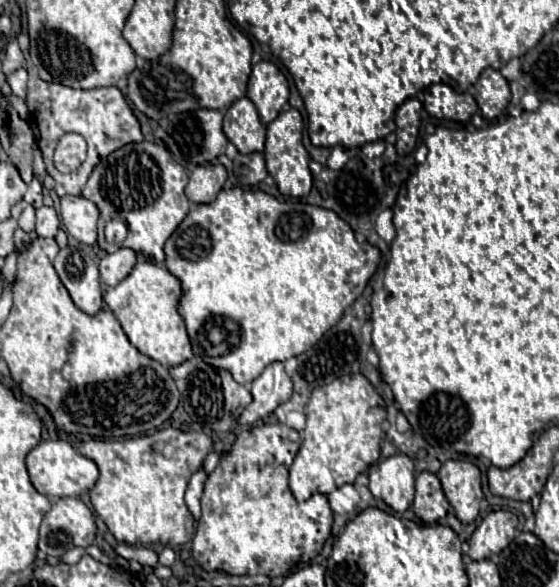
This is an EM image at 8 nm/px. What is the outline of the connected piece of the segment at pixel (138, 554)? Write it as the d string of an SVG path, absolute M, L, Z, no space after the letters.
M121 543L115 547L115 553L129 559L129 561L139 561L141 565L149 565L152 568L157 565L157 553L147 549L147 547L133 547L133 545Z

